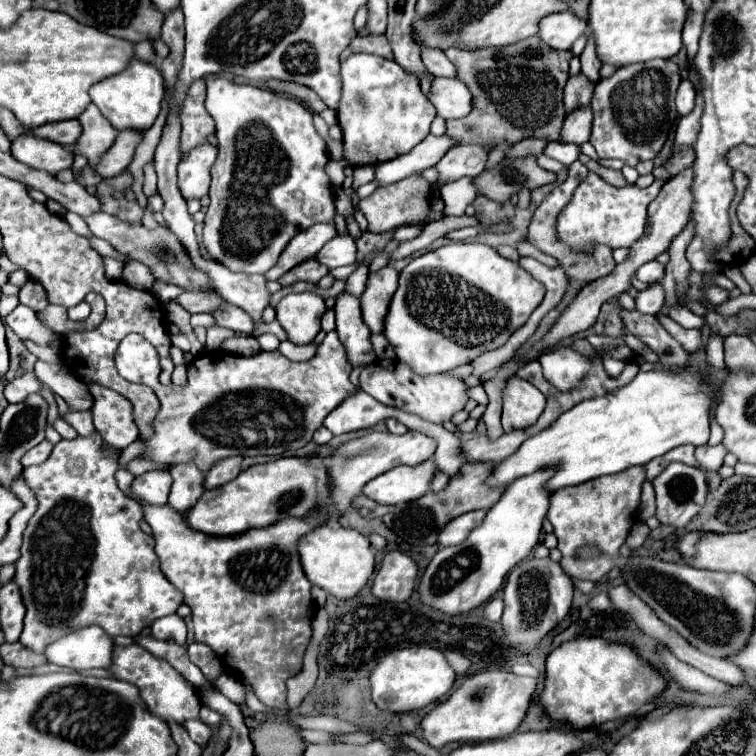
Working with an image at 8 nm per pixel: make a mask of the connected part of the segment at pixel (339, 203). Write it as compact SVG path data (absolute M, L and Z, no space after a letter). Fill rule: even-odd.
M343 189L335 190L335 206L337 211L344 217L347 218L354 213L354 207L352 200L347 197L343 192Z

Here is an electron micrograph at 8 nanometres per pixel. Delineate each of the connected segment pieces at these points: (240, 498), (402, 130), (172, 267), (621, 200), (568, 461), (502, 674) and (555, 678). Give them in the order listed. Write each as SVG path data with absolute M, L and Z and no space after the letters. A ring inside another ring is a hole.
M282 457L278 461L252 465L246 471L242 471L236 479L226 483L224 487L216 487L210 491L204 491L204 495L198 499L198 503L184 513L184 521L194 531L202 531L208 535L236 535L252 527L268 527L276 523L276 519L284 517L300 517L308 511L320 507L328 499L328 475L324 475L324 463L318 457Z
M350 55L340 69L342 77L342 97L336 109L338 125L344 133L342 137L342 159L330 159L326 163L326 175L330 177L334 187L342 187L344 183L344 169L346 167L362 167L362 165L378 165L384 161L392 161L400 155L410 153L428 133L430 123L436 117L436 109L420 91L418 79L412 75L404 75L402 67L396 61L388 61L378 55Z
M102 211L84 217L84 221L88 223L90 231L96 237L106 239L118 253L124 253L130 259L140 261L146 267L150 267L150 271L156 275L158 281L174 283L174 285L180 285L180 287L184 287L188 291L212 291L212 287L208 287L208 277L202 271L196 271L192 267L192 261L188 259L188 255L184 255L184 249L180 247L180 243L176 243L176 235L172 235L170 229L158 227L156 231L148 231L142 225L124 223L124 221L120 221L120 219L112 217L112 215L102 213Z
M590 171L588 177L576 187L570 203L560 211L556 219L558 239L564 241L572 251L584 251L584 253L592 251L594 245L606 245L610 249L632 247L644 235L646 207L656 199L664 183L666 181L656 179L646 189L640 189L636 185L612 187ZM588 201L592 201L590 209L588 209Z
M690 367L682 369L678 375L668 371L638 371L638 375L616 393L608 393L602 399L582 401L564 415L560 415L550 427L526 439L518 451L508 455L504 461L496 463L492 473L486 477L488 487L506 487L522 475L536 473L540 469L554 469L552 479L548 479L546 489L556 491L568 485L580 485L594 477L620 473L634 465L646 465L650 459L664 455L666 451L680 445L704 445L708 443L710 427L708 413L712 407L712 387L706 377L692 371Z
M482 671L482 675L466 677L464 683L432 711L428 711L422 721L422 735L430 747L444 747L446 743L476 743L502 739L514 733L524 719L530 705L530 697L536 689L536 679L518 677L510 671ZM496 673L496 675L490 675Z
M580 637L560 645L548 655L540 709L556 725L564 723L570 725L570 729L588 729L634 715L664 689L666 681L630 647Z

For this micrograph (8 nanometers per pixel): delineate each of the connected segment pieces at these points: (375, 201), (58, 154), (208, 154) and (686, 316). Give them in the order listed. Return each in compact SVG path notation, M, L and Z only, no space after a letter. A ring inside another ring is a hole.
M414 173L398 183L376 189L370 197L362 199L358 205L368 219L368 231L384 233L402 225L424 225L430 213L430 183L422 177L422 173Z
M28 129L20 133L10 147L10 153L24 165L34 169L44 169L50 175L56 175L60 169L72 167L72 151L62 145L56 145L48 139L32 135Z
M204 143L188 153L184 161L178 165L178 187L180 193L190 197L204 197L210 187L210 167L216 161L216 147L210 143Z
M674 307L670 311L670 317L680 323L682 327L694 327L694 329L702 329L704 327L704 317L694 315L688 307Z

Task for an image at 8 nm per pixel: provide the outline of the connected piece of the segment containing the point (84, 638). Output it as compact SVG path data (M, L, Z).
M98 625L72 631L72 635L60 637L56 643L48 645L46 659L60 667L74 671L86 669L110 669L112 667L112 637Z

